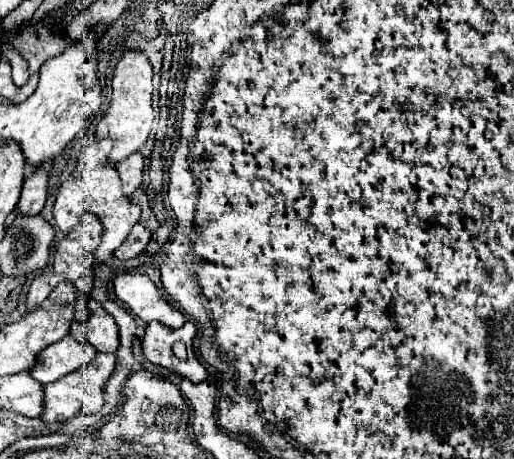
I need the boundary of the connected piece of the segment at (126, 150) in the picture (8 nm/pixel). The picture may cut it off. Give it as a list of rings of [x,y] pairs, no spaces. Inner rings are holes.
[[[124,52],[112,76],[112,102],[104,118],[96,126],[96,140],[112,140],[114,148],[108,156],[108,164],[116,166],[130,154],[140,152],[148,140],[152,126],[152,66],[148,58],[138,52]]]

